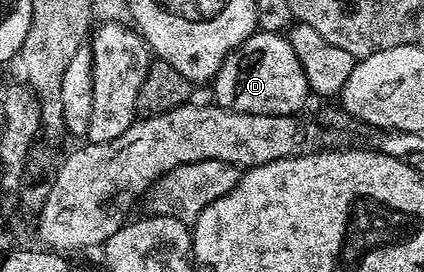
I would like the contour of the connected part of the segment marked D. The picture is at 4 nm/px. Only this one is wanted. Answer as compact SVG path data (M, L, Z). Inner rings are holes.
M255 31L241 47L233 49L226 56L220 71L214 76L212 88L214 88L213 100L218 106L248 115L292 117L301 114L301 109L306 105L306 97L311 96L310 84L304 75L304 67L300 67L300 59L296 59L296 51L292 51L289 36L261 31Z

